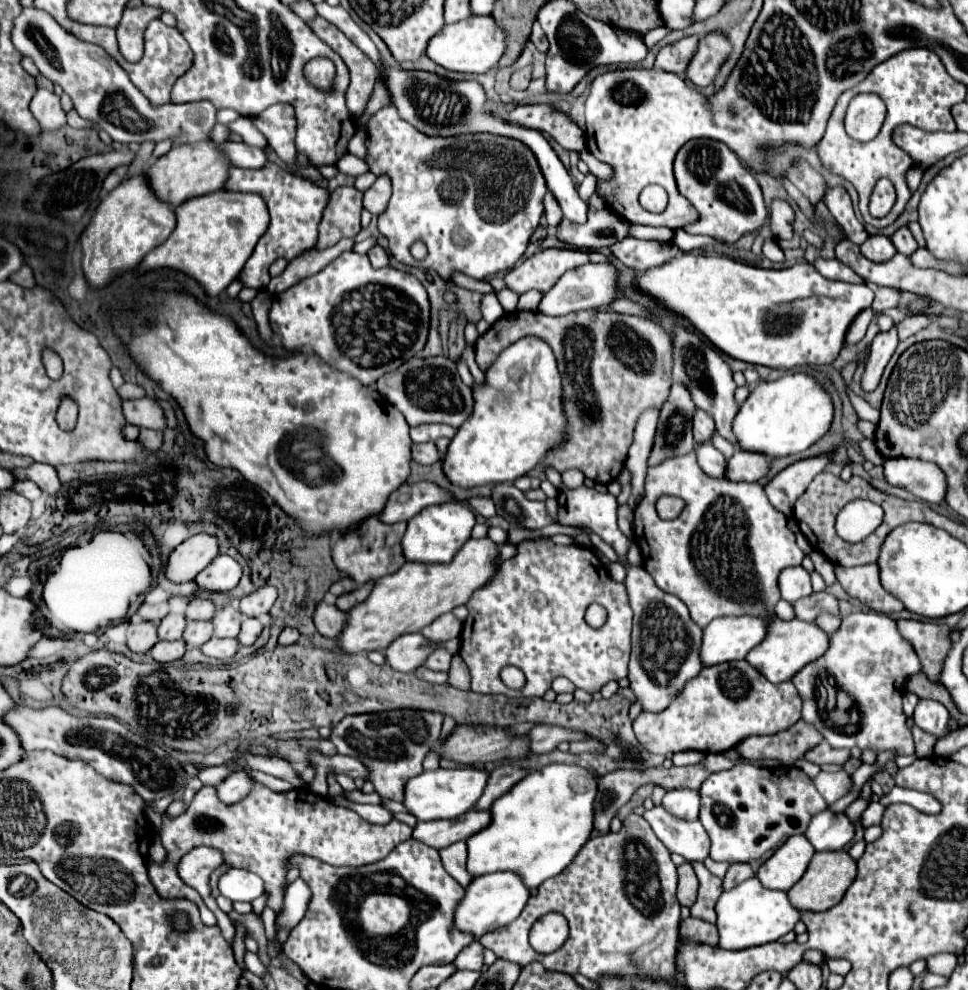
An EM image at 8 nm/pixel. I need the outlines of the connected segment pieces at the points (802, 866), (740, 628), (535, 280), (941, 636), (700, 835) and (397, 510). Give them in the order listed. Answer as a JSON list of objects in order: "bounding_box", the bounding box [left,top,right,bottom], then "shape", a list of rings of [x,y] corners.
[{"bounding_box":[756,835,814,891],"shape":[[[792,835],[756,873],[766,889],[788,891],[806,871],[814,847],[804,839],[804,835]]]},{"bounding_box":[700,617,766,665],"shape":[[[718,617],[704,627],[700,659],[702,665],[718,665],[726,661],[744,659],[766,633],[766,625],[756,617]]]},{"bounding_box":[504,248,608,295],"shape":[[[574,248],[540,249],[514,269],[506,271],[504,283],[518,295],[530,289],[546,293],[566,271],[588,261],[608,261],[608,257],[598,251],[580,251]]]},{"bounding_box":[896,619,952,683],"shape":[[[898,619],[896,623],[902,639],[914,645],[914,651],[918,653],[922,663],[922,673],[936,683],[942,675],[944,661],[952,649],[952,629],[948,625],[924,623],[916,619]]]},{"bounding_box":[644,805,710,861],"shape":[[[662,805],[644,811],[644,819],[650,823],[656,837],[666,845],[670,853],[686,857],[686,861],[704,861],[710,849],[710,837],[700,821],[682,821],[668,817]]]},{"bounding_box":[378,481,452,525],"shape":[[[428,481],[414,483],[414,485],[404,483],[388,497],[386,507],[382,509],[378,519],[388,525],[398,523],[398,521],[408,521],[410,517],[420,513],[424,507],[444,503],[450,497],[452,495],[448,491],[444,491],[442,487],[428,483]]]}]

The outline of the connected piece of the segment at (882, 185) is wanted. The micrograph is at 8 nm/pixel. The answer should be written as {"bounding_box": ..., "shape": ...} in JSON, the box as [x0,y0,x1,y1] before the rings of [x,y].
{"bounding_box":[870,179,896,217],"shape":[[[880,179],[870,197],[870,213],[874,217],[884,217],[892,209],[894,199],[896,199],[896,193],[894,193],[892,183],[888,179]]]}

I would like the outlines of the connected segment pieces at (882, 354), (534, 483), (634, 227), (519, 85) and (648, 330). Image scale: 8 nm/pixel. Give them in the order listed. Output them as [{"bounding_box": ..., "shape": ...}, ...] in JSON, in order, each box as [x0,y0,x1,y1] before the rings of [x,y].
[{"bounding_box":[862,325,898,391],"shape":[[[896,325],[890,331],[876,335],[876,339],[872,341],[872,347],[870,347],[870,355],[866,359],[866,373],[862,377],[864,391],[876,389],[880,375],[882,375],[886,363],[890,361],[896,345],[898,345],[898,327]]]},{"bounding_box":[514,477,540,491],"shape":[[[520,477],[520,479],[516,479],[514,481],[514,487],[518,487],[520,491],[528,491],[528,489],[538,489],[540,487],[540,479],[538,477]]]},{"bounding_box":[630,223,674,243],"shape":[[[630,223],[630,225],[630,236],[638,239],[670,243],[674,236],[674,230],[665,227],[652,227],[634,223]]]},{"bounding_box":[510,67,530,91],"shape":[[[526,67],[526,69],[520,69],[520,71],[514,71],[512,73],[512,79],[510,79],[510,85],[512,85],[512,89],[520,89],[520,91],[524,91],[526,87],[528,87],[528,83],[530,83],[530,69]]]},{"bounding_box":[474,311,672,483],"shape":[[[514,311],[500,317],[478,341],[474,343],[476,349],[476,363],[482,371],[486,371],[494,359],[502,353],[502,349],[510,347],[514,341],[522,337],[540,337],[544,339],[558,361],[558,371],[562,375],[562,401],[564,401],[564,415],[566,415],[566,439],[558,447],[552,447],[546,455],[546,463],[556,467],[560,473],[566,469],[580,469],[586,477],[598,483],[610,483],[618,477],[624,467],[626,451],[632,443],[632,433],[638,415],[648,407],[662,407],[668,397],[668,389],[672,385],[672,341],[670,335],[660,325],[650,325],[650,319],[622,315],[616,311],[578,311],[564,317],[548,317],[542,313],[530,311]]]}]

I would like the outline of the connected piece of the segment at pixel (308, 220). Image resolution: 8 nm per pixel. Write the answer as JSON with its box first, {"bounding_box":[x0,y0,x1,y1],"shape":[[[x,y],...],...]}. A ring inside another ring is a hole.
{"bounding_box":[224,161,330,289],"shape":[[[272,161],[266,163],[266,167],[262,167],[262,171],[250,171],[250,169],[242,169],[242,167],[232,165],[228,171],[228,179],[226,179],[224,189],[256,193],[268,205],[270,225],[268,225],[266,233],[260,237],[254,253],[250,255],[250,259],[246,261],[246,265],[242,267],[242,271],[238,275],[238,281],[242,281],[244,287],[264,289],[270,281],[268,267],[278,257],[284,257],[290,261],[290,259],[294,259],[314,247],[316,237],[318,237],[318,223],[322,221],[322,211],[326,209],[326,203],[330,201],[330,193],[328,193],[328,189],[318,187],[312,181],[278,167]],[[290,251],[300,251],[300,253],[290,253]]]}

